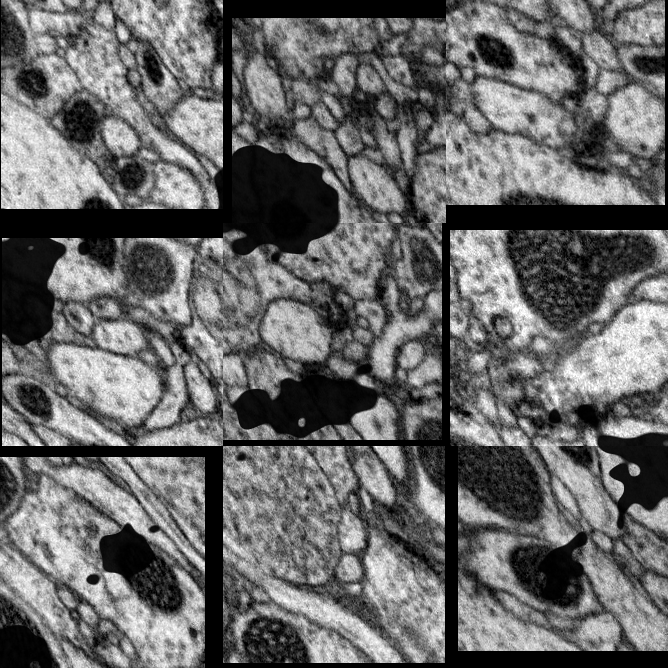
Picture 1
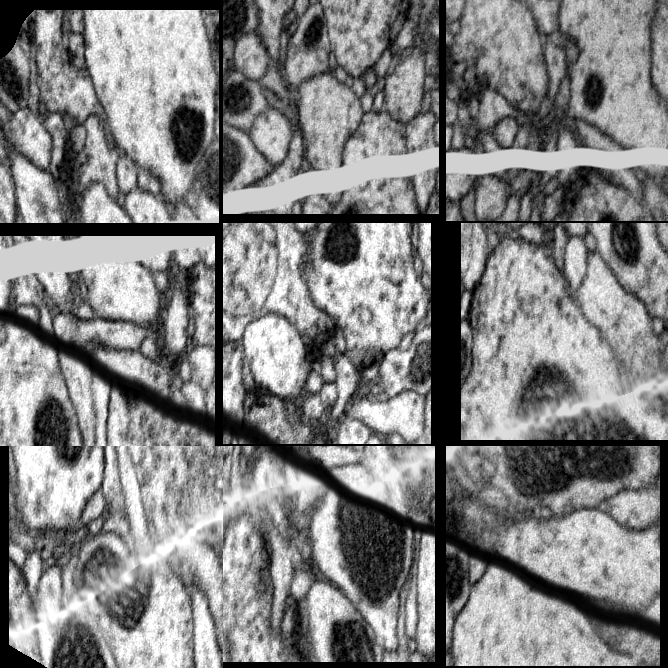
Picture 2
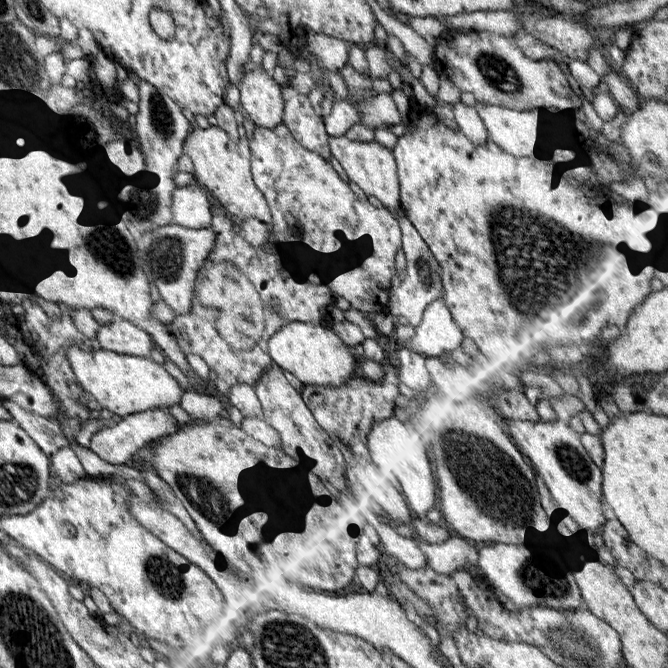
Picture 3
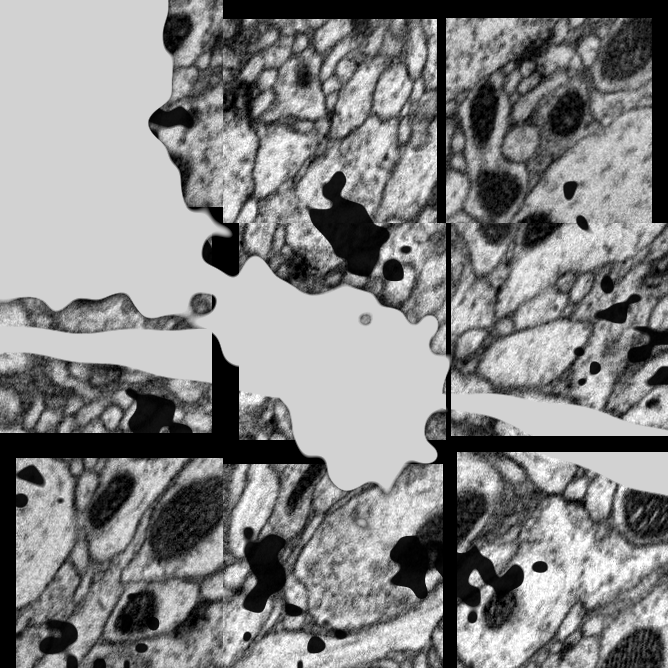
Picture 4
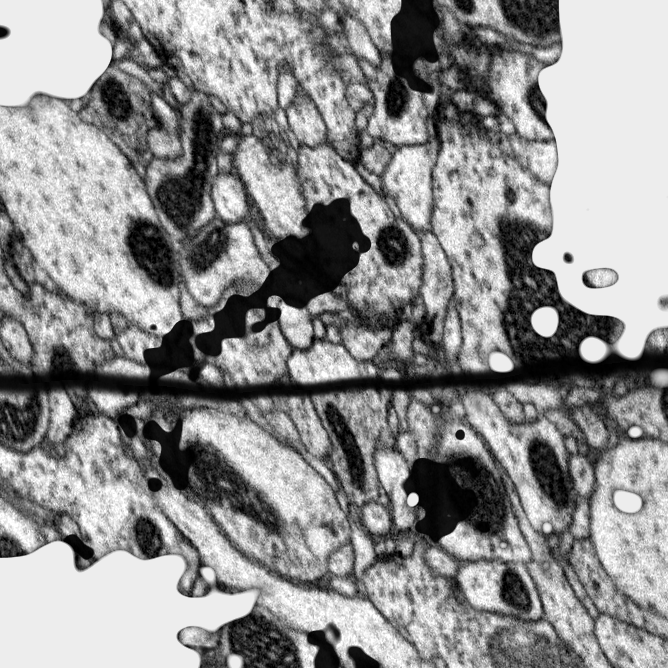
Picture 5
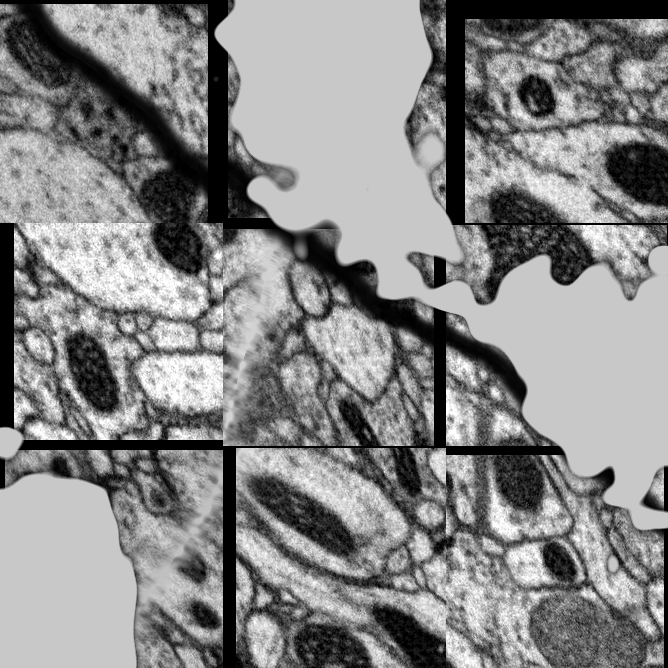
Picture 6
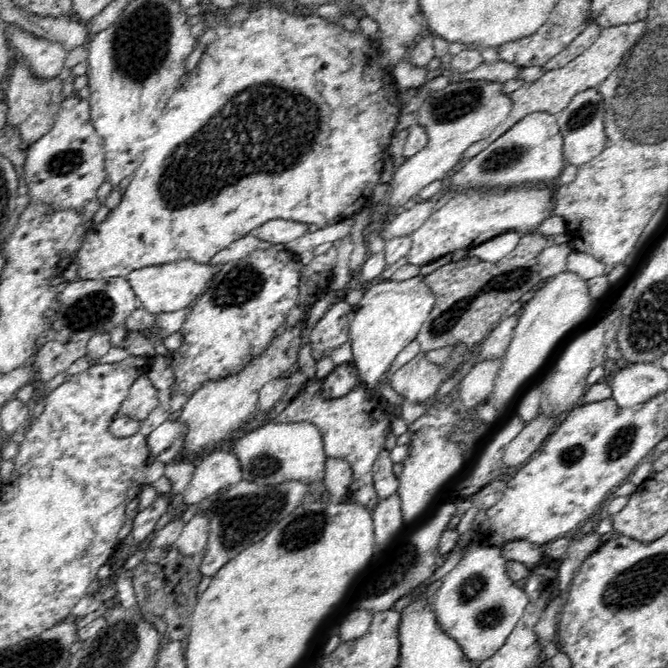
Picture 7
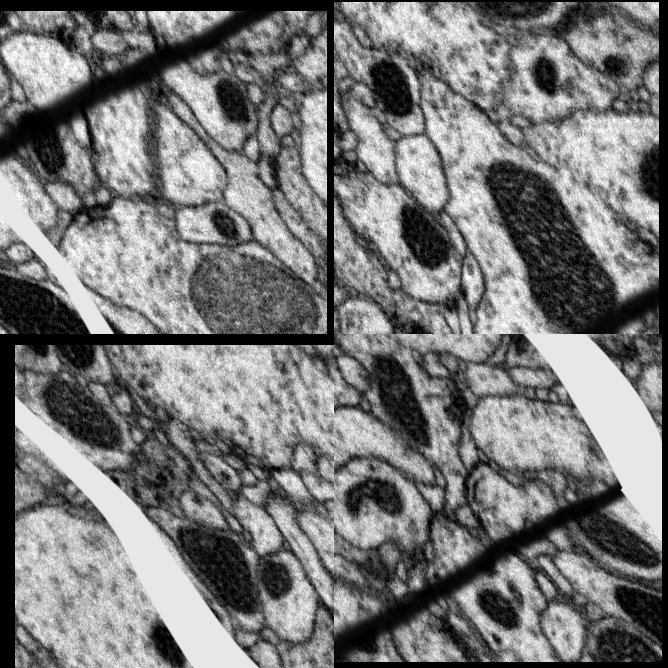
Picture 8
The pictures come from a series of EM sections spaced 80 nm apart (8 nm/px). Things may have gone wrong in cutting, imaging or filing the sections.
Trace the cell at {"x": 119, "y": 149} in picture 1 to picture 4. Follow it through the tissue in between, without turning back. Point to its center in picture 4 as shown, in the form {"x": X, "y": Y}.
{"x": 519, "y": 143}

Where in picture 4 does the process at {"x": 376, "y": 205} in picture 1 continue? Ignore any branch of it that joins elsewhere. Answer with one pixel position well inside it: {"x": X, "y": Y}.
{"x": 282, "y": 150}

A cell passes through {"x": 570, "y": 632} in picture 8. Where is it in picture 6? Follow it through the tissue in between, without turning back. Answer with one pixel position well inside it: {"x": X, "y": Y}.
{"x": 266, "y": 632}

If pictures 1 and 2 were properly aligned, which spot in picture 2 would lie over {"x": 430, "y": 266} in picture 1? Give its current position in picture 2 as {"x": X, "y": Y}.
{"x": 424, "y": 370}

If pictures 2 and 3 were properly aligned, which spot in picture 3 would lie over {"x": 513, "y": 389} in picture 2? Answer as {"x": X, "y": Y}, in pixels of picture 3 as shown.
{"x": 487, "y": 256}

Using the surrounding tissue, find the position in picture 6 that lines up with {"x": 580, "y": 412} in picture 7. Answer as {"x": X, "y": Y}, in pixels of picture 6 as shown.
{"x": 248, "y": 575}

